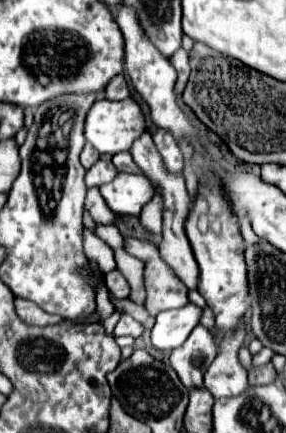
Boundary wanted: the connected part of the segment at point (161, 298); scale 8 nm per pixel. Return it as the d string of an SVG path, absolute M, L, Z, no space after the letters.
M126 238L126 252L140 258L146 264L144 286L146 286L146 310L150 316L156 316L168 308L180 308L188 302L188 288L180 278L162 262L158 246L140 242L136 238Z

